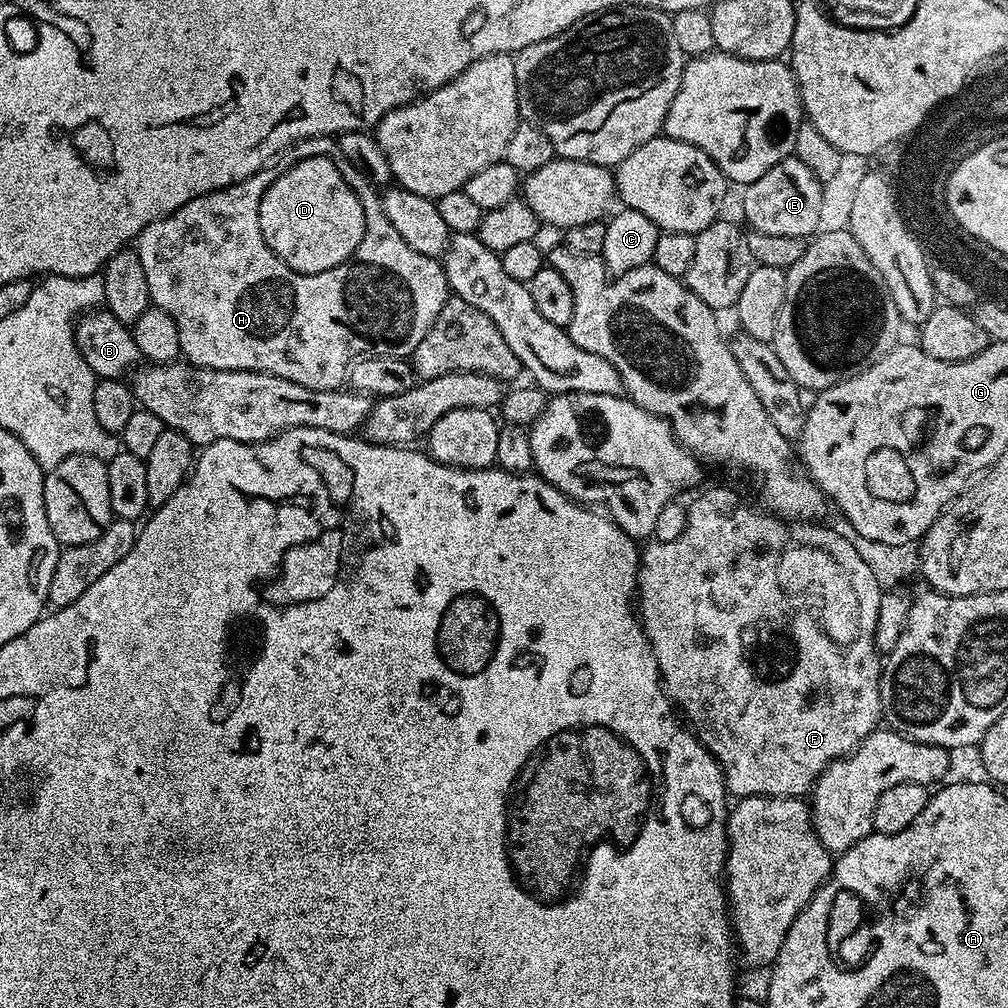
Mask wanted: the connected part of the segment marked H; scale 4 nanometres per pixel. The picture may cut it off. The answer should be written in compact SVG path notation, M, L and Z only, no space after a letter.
M312 136L309 140L298 140L294 145L294 152L297 152L295 155L300 158L328 156L356 192L357 198L361 200L362 210L365 211L365 236L359 242L357 249L340 265L334 266L333 269L323 270L321 273L296 273L268 248L259 226L259 203L262 202L263 195L266 194L267 188L270 187L274 179L273 173L268 173L268 170L258 171L250 178L238 180L235 184L217 192L207 192L205 196L199 196L186 202L186 206L178 206L178 210L174 210L169 216L163 216L150 222L136 237L134 251L142 262L142 270L146 274L146 286L150 286L152 304L166 310L166 314L170 314L170 318L174 318L174 326L178 326L178 342L183 359L187 363L198 368L265 372L271 376L286 378L290 382L298 382L298 386L310 386L310 390L330 390L341 387L347 381L349 368L361 356L411 357L418 342L422 342L422 338L426 338L430 326L434 326L434 318L438 318L438 310L442 310L442 306L448 300L450 289L441 261L426 254L418 254L418 250L410 250L410 246L406 246L406 242L402 242L398 230L394 230L390 218L386 218L386 210L382 210L381 193L378 191L377 185L371 184L366 178L366 174L362 174L346 159L346 154L342 154L339 143L333 137Z

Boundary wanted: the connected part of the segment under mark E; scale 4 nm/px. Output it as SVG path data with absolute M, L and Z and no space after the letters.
M789 158L770 166L762 178L758 178L753 184L747 185L744 192L744 216L748 219L748 228L762 234L786 234L808 238L817 231L818 214L822 205L823 187L822 181L810 171L802 162L795 158Z

